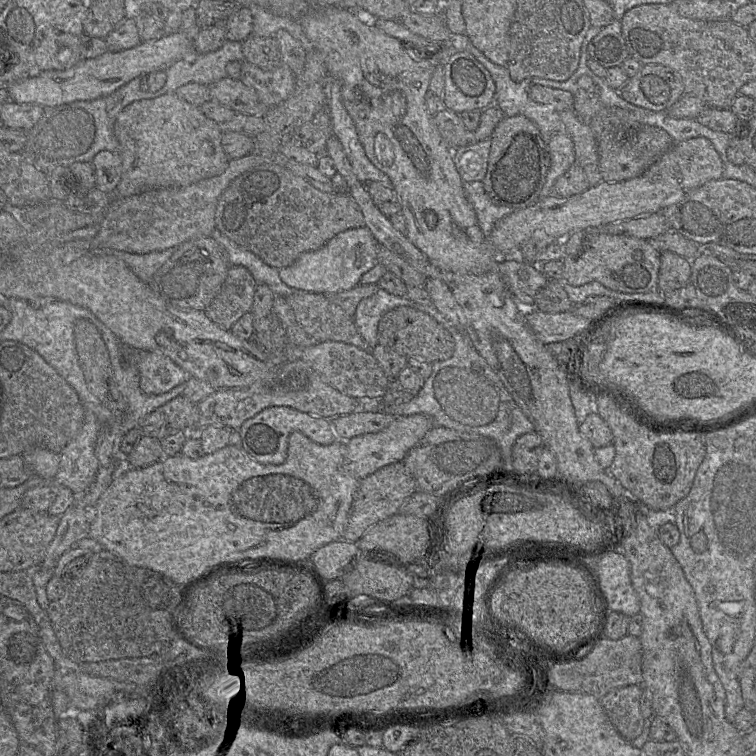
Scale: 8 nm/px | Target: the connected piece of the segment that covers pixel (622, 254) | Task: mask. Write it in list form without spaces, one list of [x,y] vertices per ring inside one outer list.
[[[598,229],[588,231],[585,248],[577,256],[563,259],[563,283],[579,287],[592,281],[626,294],[648,293],[658,290],[660,252],[648,240],[624,234],[609,234]]]

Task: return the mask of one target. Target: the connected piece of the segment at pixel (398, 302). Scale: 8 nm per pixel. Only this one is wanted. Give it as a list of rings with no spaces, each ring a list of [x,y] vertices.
[[[383,288],[375,294],[363,299],[357,306],[354,321],[356,328],[364,340],[374,348],[378,342],[378,324],[381,317],[398,306],[409,306],[420,310],[419,305],[413,304],[406,296],[396,296]]]

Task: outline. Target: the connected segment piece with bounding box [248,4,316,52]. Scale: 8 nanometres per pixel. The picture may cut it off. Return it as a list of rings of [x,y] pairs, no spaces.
[[[257,4],[248,6],[253,17],[253,32],[251,36],[267,37],[284,29],[301,42],[306,52],[316,49],[309,41],[299,20],[289,16],[281,16]]]

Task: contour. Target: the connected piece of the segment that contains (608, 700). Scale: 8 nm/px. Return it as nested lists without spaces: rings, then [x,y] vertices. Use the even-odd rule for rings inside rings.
[[[628,685],[613,689],[600,699],[609,720],[628,742],[635,740],[643,731],[645,719],[640,711],[642,688],[642,685]]]

